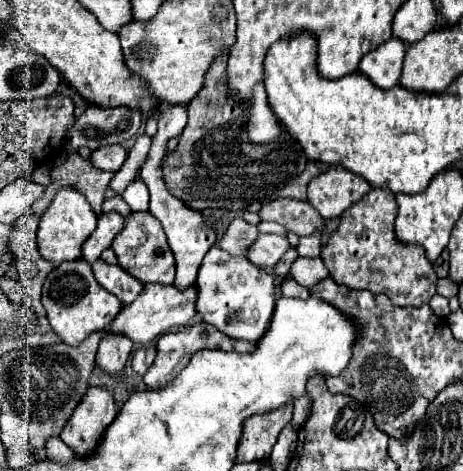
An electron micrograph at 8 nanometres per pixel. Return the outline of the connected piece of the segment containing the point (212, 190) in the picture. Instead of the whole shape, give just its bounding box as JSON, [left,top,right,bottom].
[162,54,308,212]

